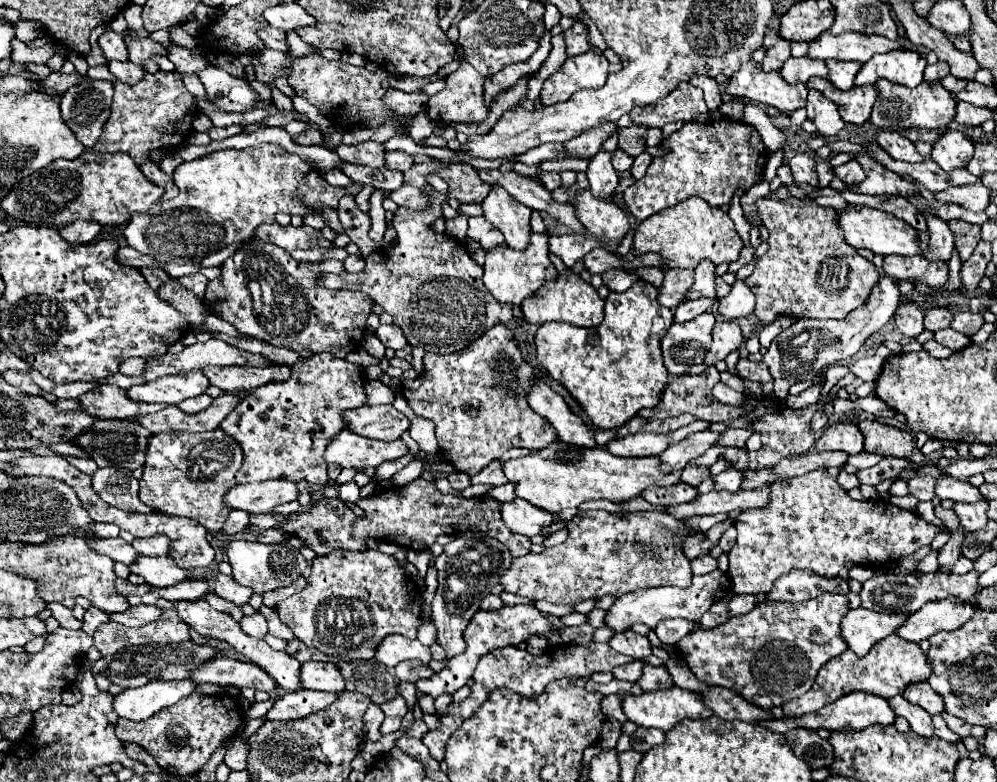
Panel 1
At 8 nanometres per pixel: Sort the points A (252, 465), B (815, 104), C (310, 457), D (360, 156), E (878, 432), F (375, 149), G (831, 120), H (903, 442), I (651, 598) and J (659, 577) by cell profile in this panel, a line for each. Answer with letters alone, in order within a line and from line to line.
A C
B G
D F
E H
I
J

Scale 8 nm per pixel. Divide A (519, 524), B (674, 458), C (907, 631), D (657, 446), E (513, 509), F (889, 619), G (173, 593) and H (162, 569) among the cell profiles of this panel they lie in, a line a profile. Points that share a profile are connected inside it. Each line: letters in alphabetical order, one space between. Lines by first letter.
A E
B
C
D
F
G
H

